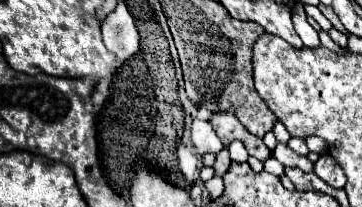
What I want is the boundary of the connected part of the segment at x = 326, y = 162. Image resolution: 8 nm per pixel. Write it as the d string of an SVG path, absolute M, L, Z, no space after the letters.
M323 153L319 157L319 161L315 163L315 175L321 177L325 183L329 183L335 189L345 187L345 173L343 173L341 165L329 153Z

